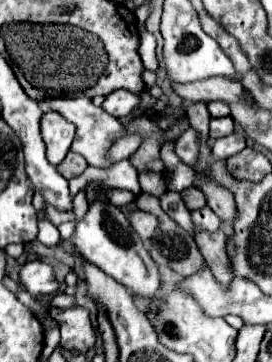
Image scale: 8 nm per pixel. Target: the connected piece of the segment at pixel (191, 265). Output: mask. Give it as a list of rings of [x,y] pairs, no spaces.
[[[139,194],[135,198],[139,210],[153,214],[159,220],[159,226],[151,238],[149,254],[157,266],[169,266],[181,276],[189,276],[205,266],[205,260],[193,240],[177,222],[173,222],[163,208],[159,206],[159,198],[151,194]]]

